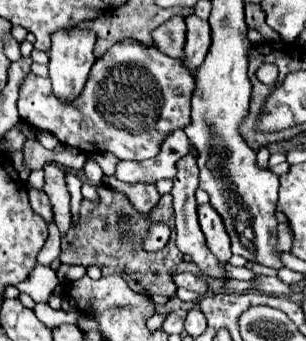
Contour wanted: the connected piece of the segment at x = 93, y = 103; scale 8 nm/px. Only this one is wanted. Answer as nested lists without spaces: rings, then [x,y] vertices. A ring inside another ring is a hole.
[[[122,40],[114,44],[104,56],[96,58],[88,82],[78,98],[72,102],[62,102],[54,96],[50,80],[28,74],[20,84],[18,112],[22,122],[34,126],[36,130],[54,134],[62,144],[82,150],[84,154],[92,152],[112,152],[120,160],[146,160],[154,158],[160,152],[162,140],[178,128],[190,124],[190,96],[194,92],[194,78],[186,72],[180,60],[174,60],[162,54],[156,46],[144,46],[136,40]]]

